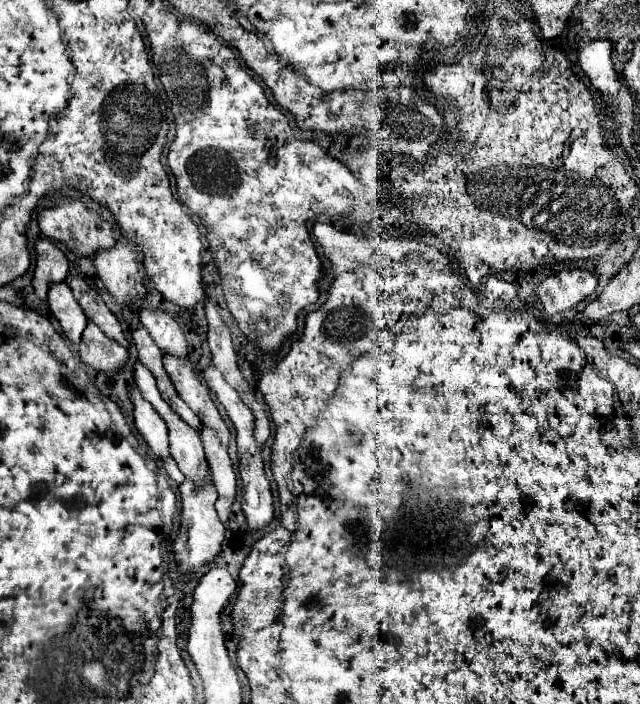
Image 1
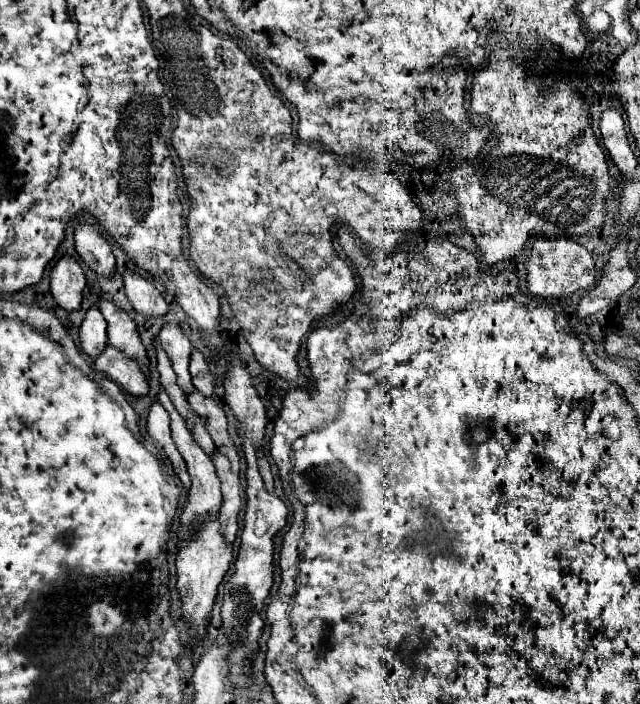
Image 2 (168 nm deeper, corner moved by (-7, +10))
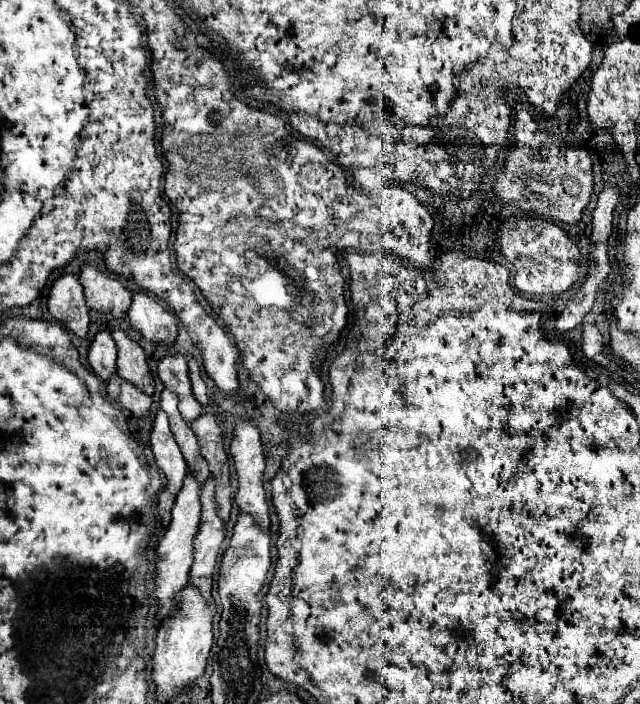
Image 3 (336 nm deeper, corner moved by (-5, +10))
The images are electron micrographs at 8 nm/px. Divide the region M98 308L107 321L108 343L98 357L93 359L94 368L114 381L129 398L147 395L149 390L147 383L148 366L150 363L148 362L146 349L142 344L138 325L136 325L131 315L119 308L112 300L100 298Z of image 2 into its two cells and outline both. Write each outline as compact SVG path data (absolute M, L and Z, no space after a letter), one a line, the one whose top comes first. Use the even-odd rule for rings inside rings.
M100 298L98 308L107 321L107 339L115 348L122 350L127 356L134 358L141 366L146 378L148 372L148 356L133 317L119 308L112 300Z
M107 343L105 349L92 362L98 372L114 381L129 398L148 394L147 378L138 361L134 361L134 358L127 356L111 343Z

